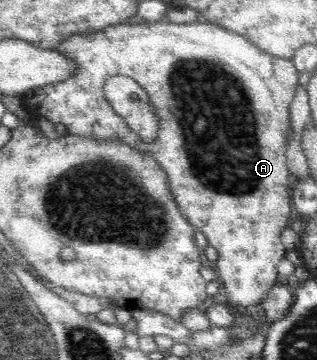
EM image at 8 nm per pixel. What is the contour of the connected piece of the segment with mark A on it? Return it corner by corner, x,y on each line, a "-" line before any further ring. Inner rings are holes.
149,21
146,24
127,24
118,23
107,26
102,30
93,33
78,33
70,35
58,44
57,51
66,56
66,59
74,61
78,65
75,73
62,82
39,86
36,89
30,89
21,95
21,102
24,108
32,115
33,118
44,117
52,124
64,124
70,134
74,136
87,136
96,140
108,140
108,138
119,138
124,144
139,152
142,156
151,156
164,169
166,173
171,195
176,201
178,208
184,215
184,218
193,224
198,231
202,231
207,241
217,250
217,261
214,270
217,278
223,285
226,297
228,297
228,306
233,305
242,308
251,306
260,306
262,300
266,298
266,292
270,292
276,280
278,280
278,262
285,257
285,248
282,244
280,234
282,230
289,226
290,222
290,171
288,170
288,161
286,156
286,138
288,138
288,130
290,130
289,106
291,105
296,87
298,86
298,71
293,61
288,58
279,58
268,54
265,50
252,44
247,38
240,34
230,32
227,28
221,27
214,23
185,23
178,24
174,22
166,23
162,21
-
124,75
130,77
138,84
144,93
148,93
148,99
155,108
155,112
159,116
159,128
157,137
152,142
144,142
140,135
135,134
133,129
127,128
126,121
116,114
112,106
108,105
108,98
104,96
104,84
111,76

